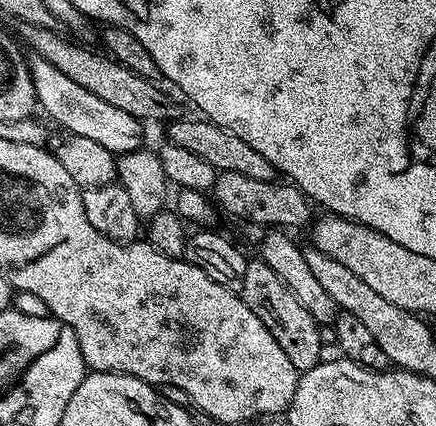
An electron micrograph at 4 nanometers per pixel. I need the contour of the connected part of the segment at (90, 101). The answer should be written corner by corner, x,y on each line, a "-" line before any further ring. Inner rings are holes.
33,55
28,58
28,62
37,92
37,104
40,112
45,112
44,116
50,122
53,120
55,124
62,125
65,131
74,137
95,139
95,143
107,147
107,151
115,155
133,153
136,149
142,148
143,125
135,119
135,115
127,115
127,111
122,111
119,107
114,107
112,103
107,103
107,99
99,99
99,95
91,95
87,87
79,87
75,79
63,75
63,71
47,63
47,59

